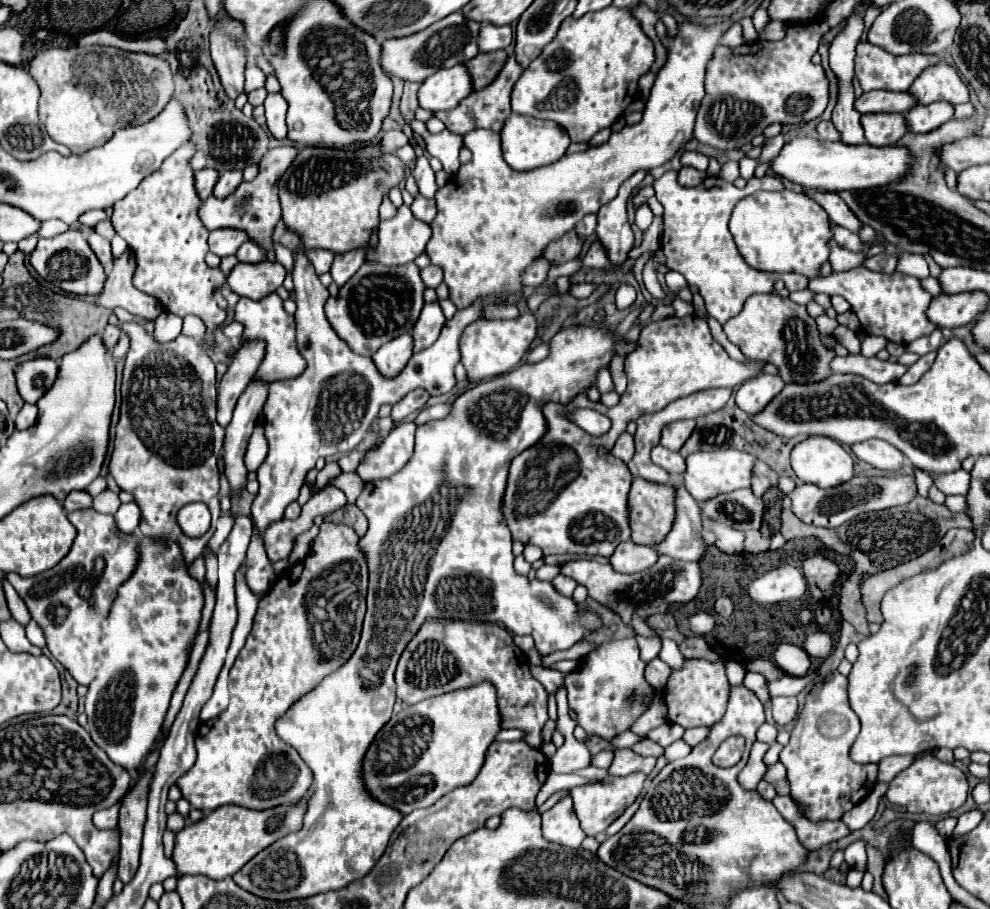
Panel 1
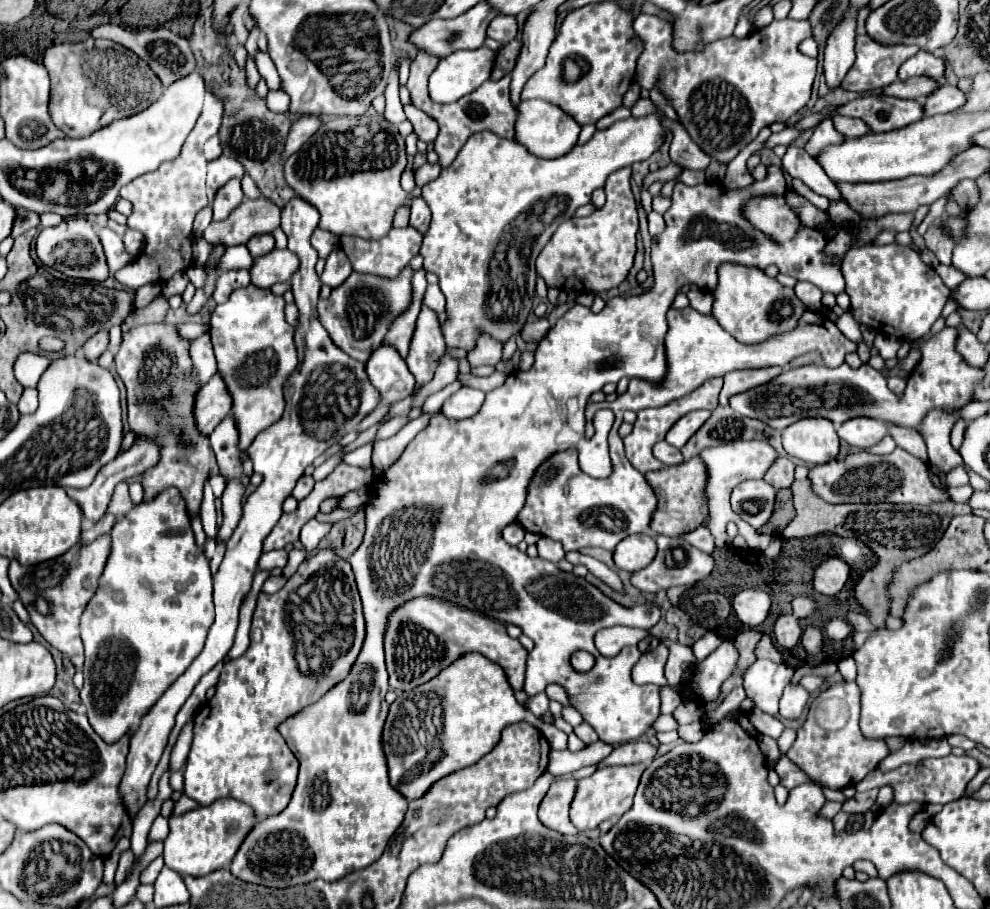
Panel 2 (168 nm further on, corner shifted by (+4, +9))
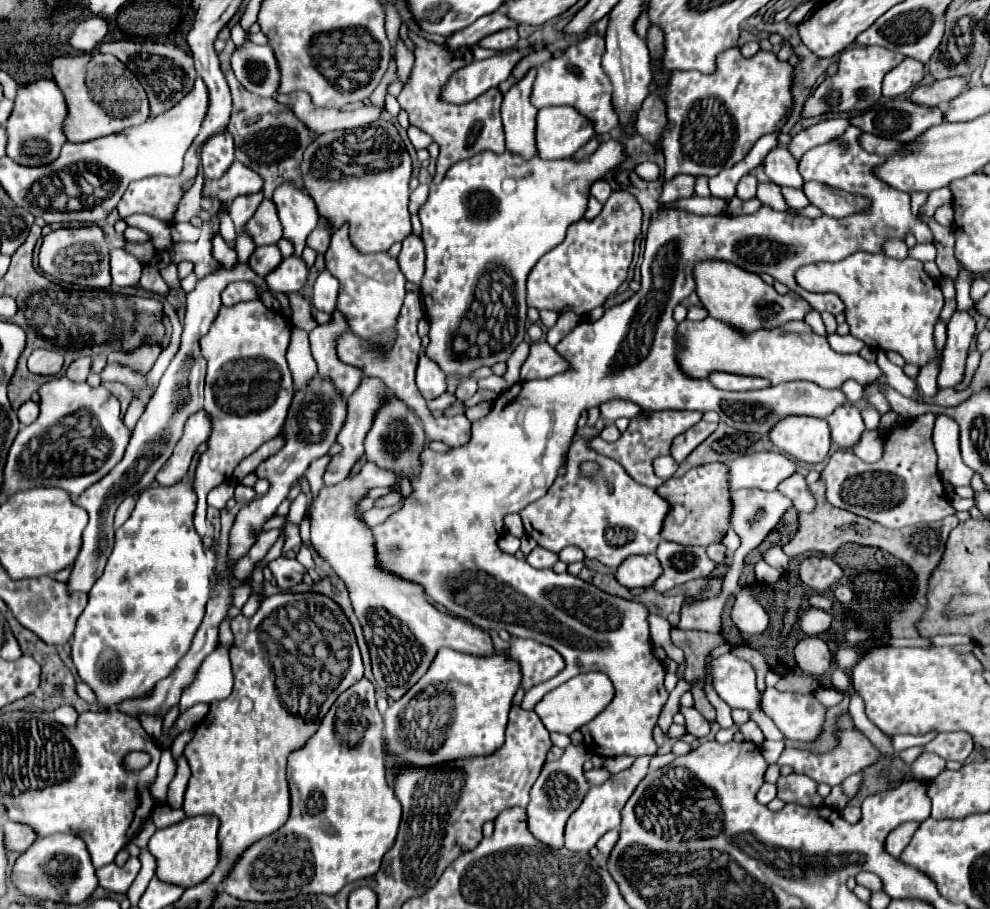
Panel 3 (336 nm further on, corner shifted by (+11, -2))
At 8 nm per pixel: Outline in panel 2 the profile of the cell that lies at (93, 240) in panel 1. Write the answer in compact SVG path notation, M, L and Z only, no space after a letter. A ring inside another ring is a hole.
M102 228L102 230L98 230L98 236L100 236L104 252L106 252L110 274L114 274L116 270L124 268L128 262L134 260L134 256L128 254L128 250L124 248L122 238L116 232L112 232L110 228Z

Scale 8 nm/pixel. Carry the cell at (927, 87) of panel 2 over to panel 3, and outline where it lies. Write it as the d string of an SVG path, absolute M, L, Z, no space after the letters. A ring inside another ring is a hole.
M949 77L943 81L935 81L933 85L915 87L909 95L909 101L917 105L927 105L927 107L939 107L943 103L945 107L953 97L957 97L965 89L967 89L965 77Z

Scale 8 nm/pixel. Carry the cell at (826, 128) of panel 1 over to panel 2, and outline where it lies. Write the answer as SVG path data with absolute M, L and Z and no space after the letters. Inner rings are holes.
M834 116L832 118L834 126L846 134L848 138L860 138L864 134L870 134L870 126L866 126L862 120L856 120L856 118L848 118L848 116Z

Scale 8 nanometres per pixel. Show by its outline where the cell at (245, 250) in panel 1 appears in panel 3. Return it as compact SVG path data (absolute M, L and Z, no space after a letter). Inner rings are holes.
M267 245L267 247L257 247L253 255L249 257L249 267L259 275L265 277L271 269L275 269L281 263L281 253L277 245Z

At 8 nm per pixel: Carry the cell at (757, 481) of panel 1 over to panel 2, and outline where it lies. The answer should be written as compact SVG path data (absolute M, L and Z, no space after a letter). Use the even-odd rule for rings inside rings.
M778 458L774 466L766 472L764 480L776 488L790 488L794 482L794 468L796 464L790 458Z

